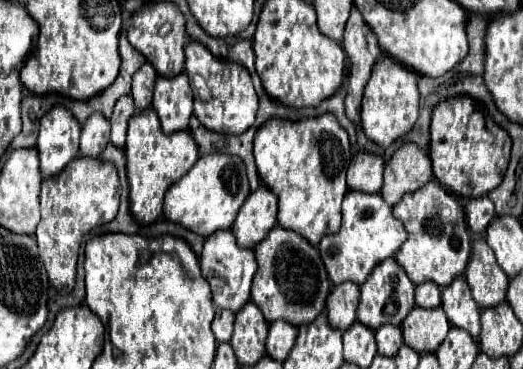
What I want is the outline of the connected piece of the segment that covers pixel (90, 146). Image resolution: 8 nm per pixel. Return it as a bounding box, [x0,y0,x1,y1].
[81,112,109,158]

